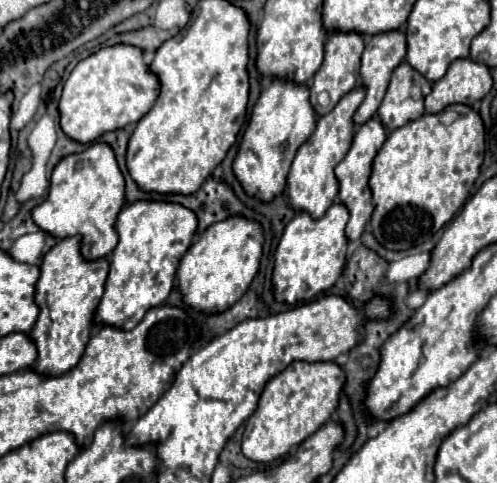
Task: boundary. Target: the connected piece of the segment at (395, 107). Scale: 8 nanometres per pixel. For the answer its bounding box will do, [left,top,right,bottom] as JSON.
[378,62,426,130]

